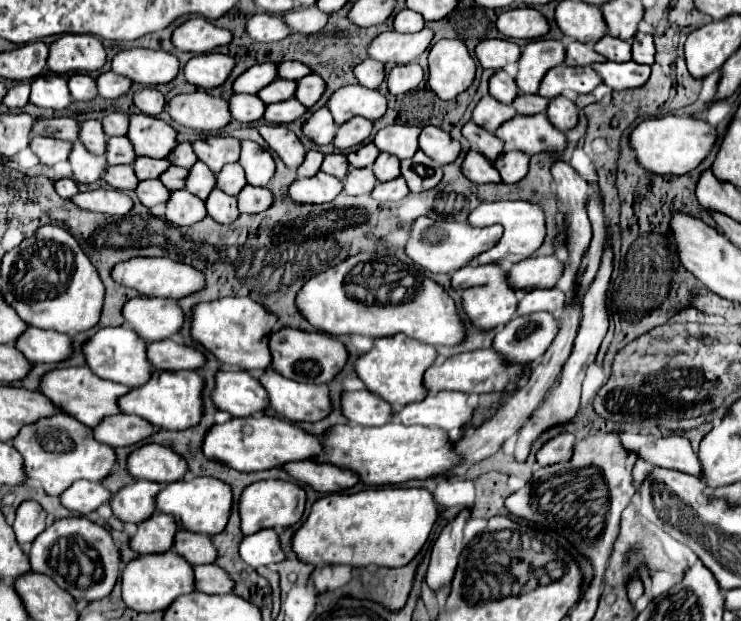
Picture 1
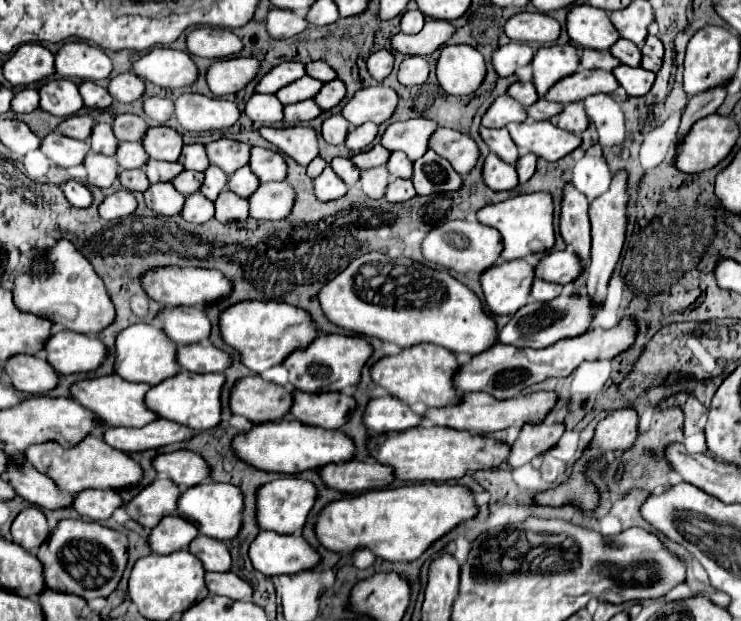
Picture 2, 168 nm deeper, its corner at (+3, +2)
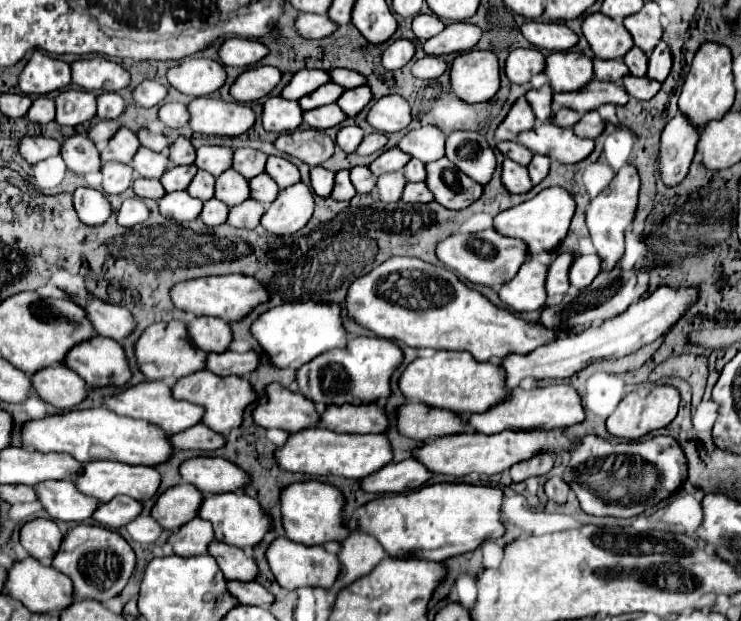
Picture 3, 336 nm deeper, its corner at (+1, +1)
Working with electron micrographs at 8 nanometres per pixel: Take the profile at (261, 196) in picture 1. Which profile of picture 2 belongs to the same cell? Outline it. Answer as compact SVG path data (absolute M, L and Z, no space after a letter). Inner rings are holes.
M267 182L251 196L251 216L257 220L285 220L295 206L295 190L289 182Z

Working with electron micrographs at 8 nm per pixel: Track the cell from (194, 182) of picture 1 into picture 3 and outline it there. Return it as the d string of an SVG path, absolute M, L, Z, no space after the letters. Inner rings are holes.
M227 169L225 173L221 173L217 177L215 183L215 197L219 201L223 201L225 205L237 205L245 199L249 199L249 185L247 179L241 177L239 173L235 173L233 169Z

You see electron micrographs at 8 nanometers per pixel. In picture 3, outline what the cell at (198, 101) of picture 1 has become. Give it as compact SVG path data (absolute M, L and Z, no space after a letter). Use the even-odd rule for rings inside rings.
M197 97L187 105L189 127L201 135L241 135L255 123L255 113L245 103L227 103L211 97Z

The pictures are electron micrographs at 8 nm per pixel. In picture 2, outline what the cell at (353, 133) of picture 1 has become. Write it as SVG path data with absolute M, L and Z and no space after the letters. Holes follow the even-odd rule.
M363 124L359 128L353 128L351 130L351 136L347 136L347 148L353 150L353 152L361 152L363 148L367 148L375 136L377 136L377 124Z

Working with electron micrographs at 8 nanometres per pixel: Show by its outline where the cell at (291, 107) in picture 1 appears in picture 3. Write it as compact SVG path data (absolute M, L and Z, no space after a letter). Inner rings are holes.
M323 105L321 109L311 109L311 111L305 111L303 113L303 121L315 129L329 129L329 127L335 127L339 125L347 115L335 105Z

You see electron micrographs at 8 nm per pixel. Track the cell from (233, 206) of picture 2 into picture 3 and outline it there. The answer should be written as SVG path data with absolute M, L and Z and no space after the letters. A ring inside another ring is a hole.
M255 199L243 201L241 205L233 205L229 207L229 217L227 223L233 227L243 227L243 229L255 229L259 225L261 215L265 213L263 205Z

